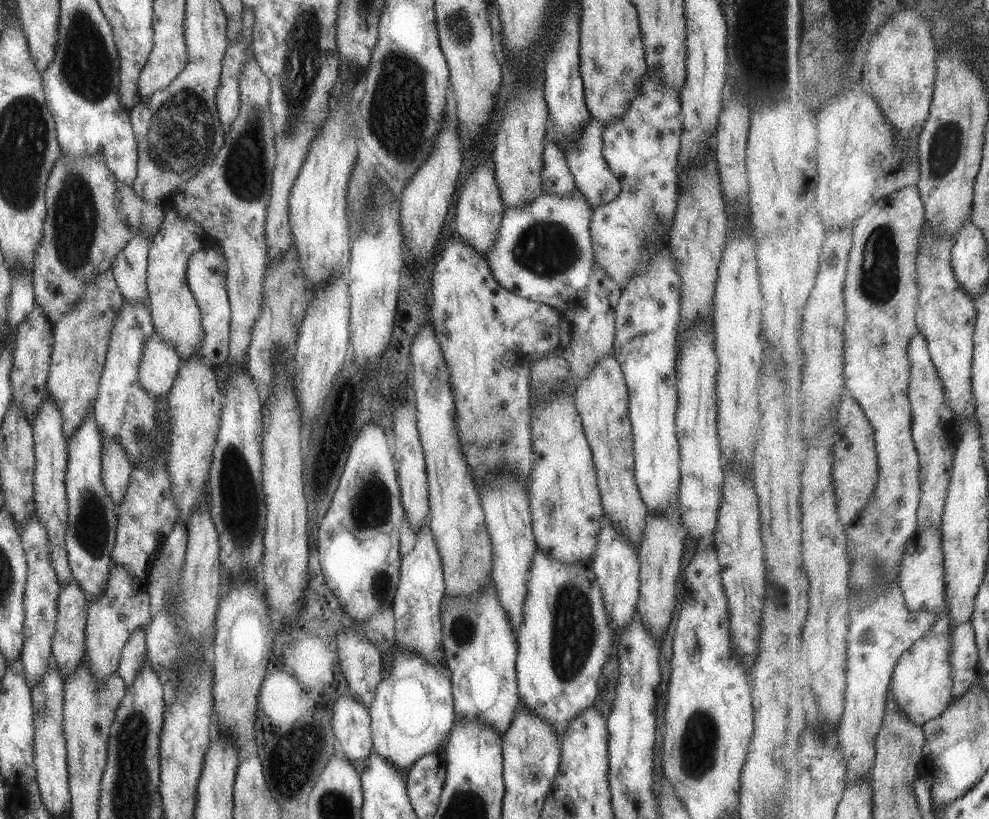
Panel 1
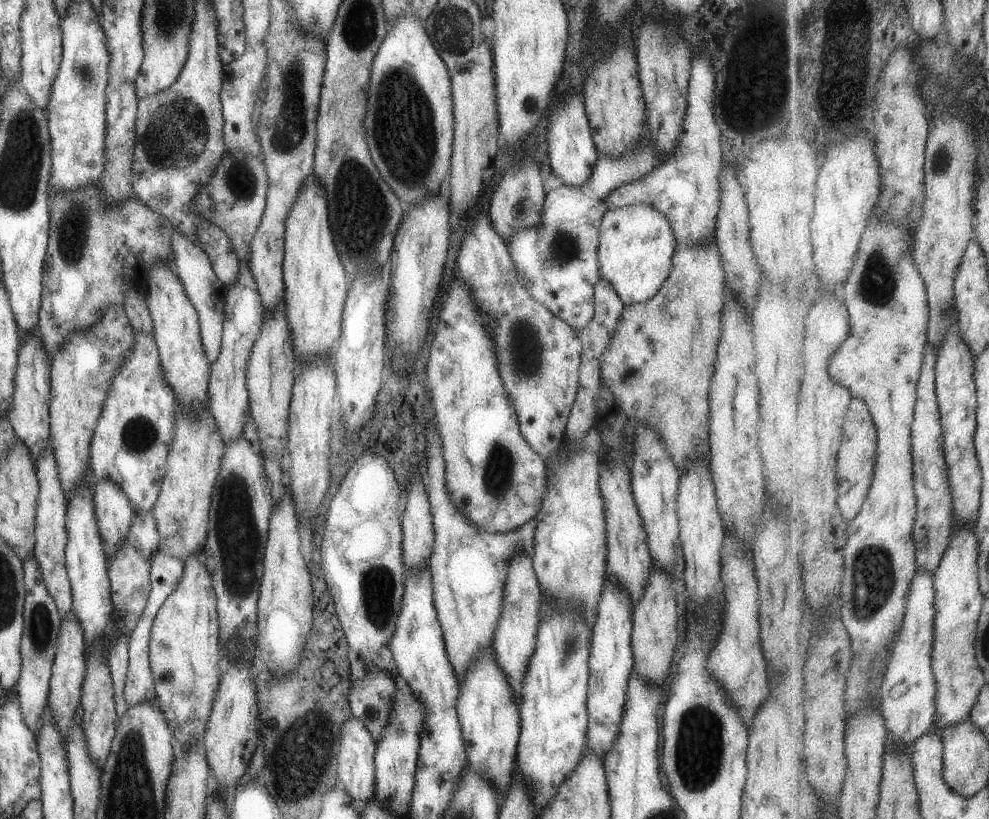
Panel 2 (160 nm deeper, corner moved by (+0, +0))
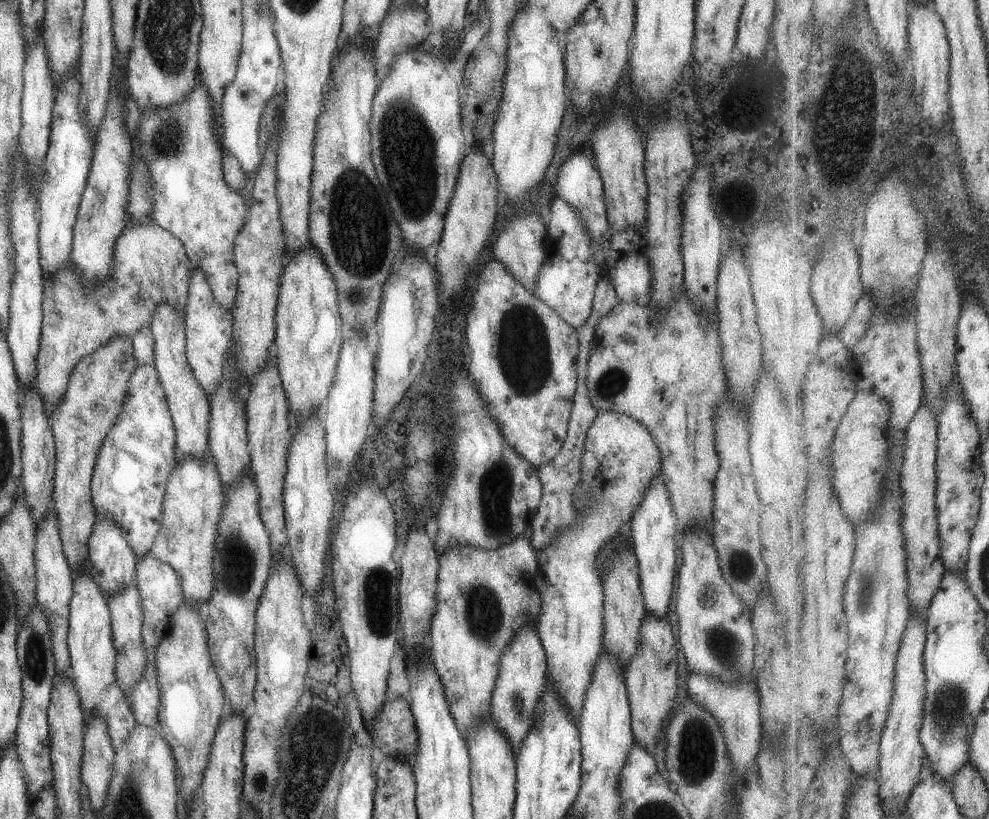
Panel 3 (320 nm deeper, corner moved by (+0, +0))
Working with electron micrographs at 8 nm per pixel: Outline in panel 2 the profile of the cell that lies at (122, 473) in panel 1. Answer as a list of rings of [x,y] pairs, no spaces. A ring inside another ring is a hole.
[[[109,479],[98,480],[92,490],[98,535],[103,552],[109,558],[124,541],[135,512],[123,491]]]

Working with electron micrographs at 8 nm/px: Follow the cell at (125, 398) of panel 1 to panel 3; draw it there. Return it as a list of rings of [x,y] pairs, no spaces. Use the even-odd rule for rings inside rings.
[[[138,364],[130,374],[123,404],[100,444],[90,478],[91,502],[97,519],[110,519],[123,533],[136,560],[148,556],[160,527],[162,496],[167,477],[176,464],[174,459],[174,428],[165,395],[156,370],[151,364]]]

